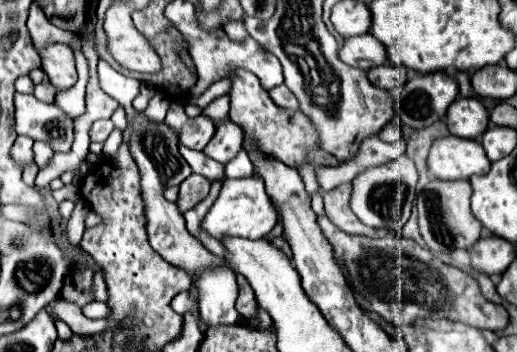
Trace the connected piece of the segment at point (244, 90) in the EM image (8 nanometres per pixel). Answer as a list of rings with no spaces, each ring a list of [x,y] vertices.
[[[234,68],[230,72],[230,82],[232,88],[228,92],[230,96],[230,114],[228,118],[236,122],[244,130],[244,144],[250,146],[254,152],[258,152],[264,158],[274,158],[278,162],[284,162],[288,166],[296,166],[306,160],[306,150],[308,148],[318,148],[316,146],[316,132],[312,124],[302,116],[302,112],[292,112],[278,108],[268,92],[260,86],[258,76],[244,68]]]

